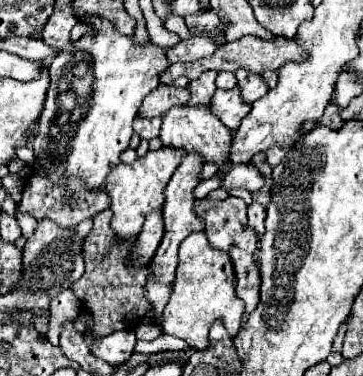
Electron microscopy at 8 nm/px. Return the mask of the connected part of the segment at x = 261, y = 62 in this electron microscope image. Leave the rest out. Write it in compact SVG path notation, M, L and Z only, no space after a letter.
M245 36L237 42L227 42L223 48L215 50L211 56L189 62L189 64L171 64L163 74L161 74L161 82L171 84L175 78L179 76L187 76L189 80L199 78L203 72L207 70L217 70L217 72L237 72L241 68L255 72L255 74L263 74L265 70L279 70L287 60L297 60L301 62L301 58L305 58L305 52L297 46L295 40L287 40L287 38L275 38L275 40L263 40L257 36Z

